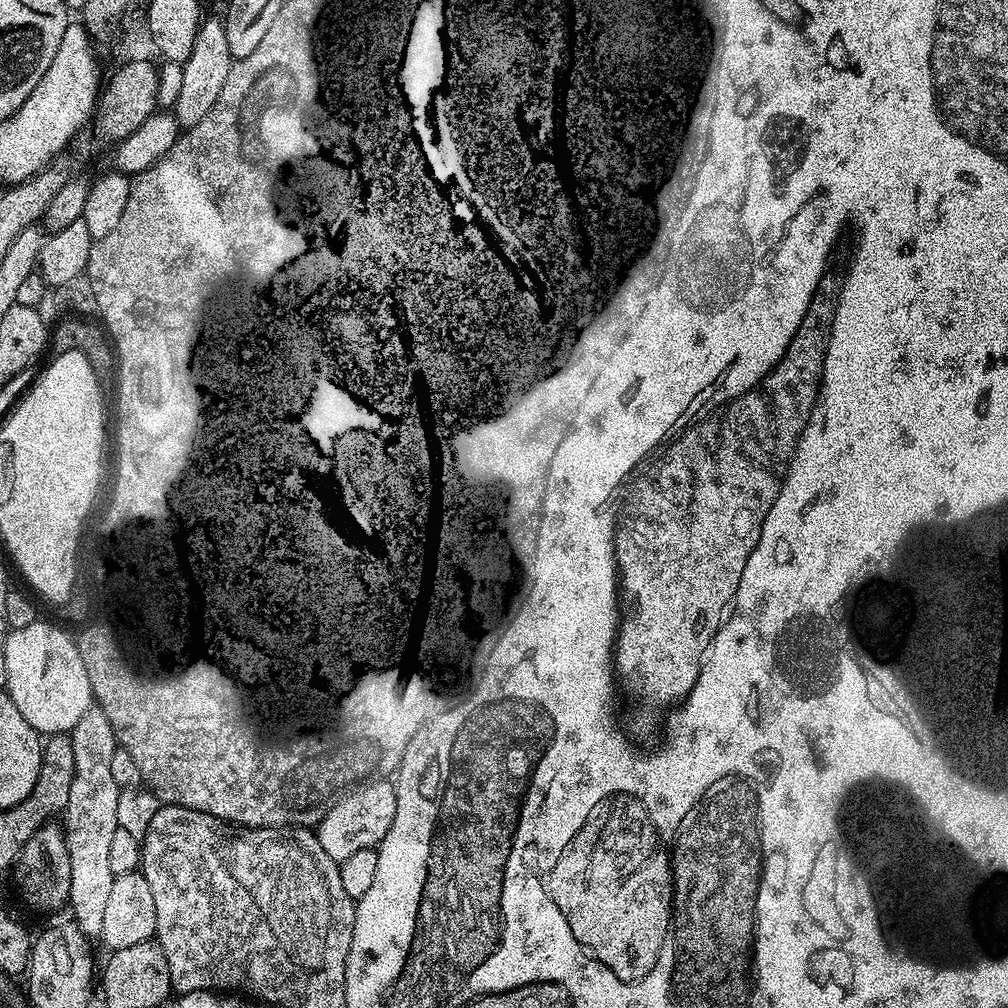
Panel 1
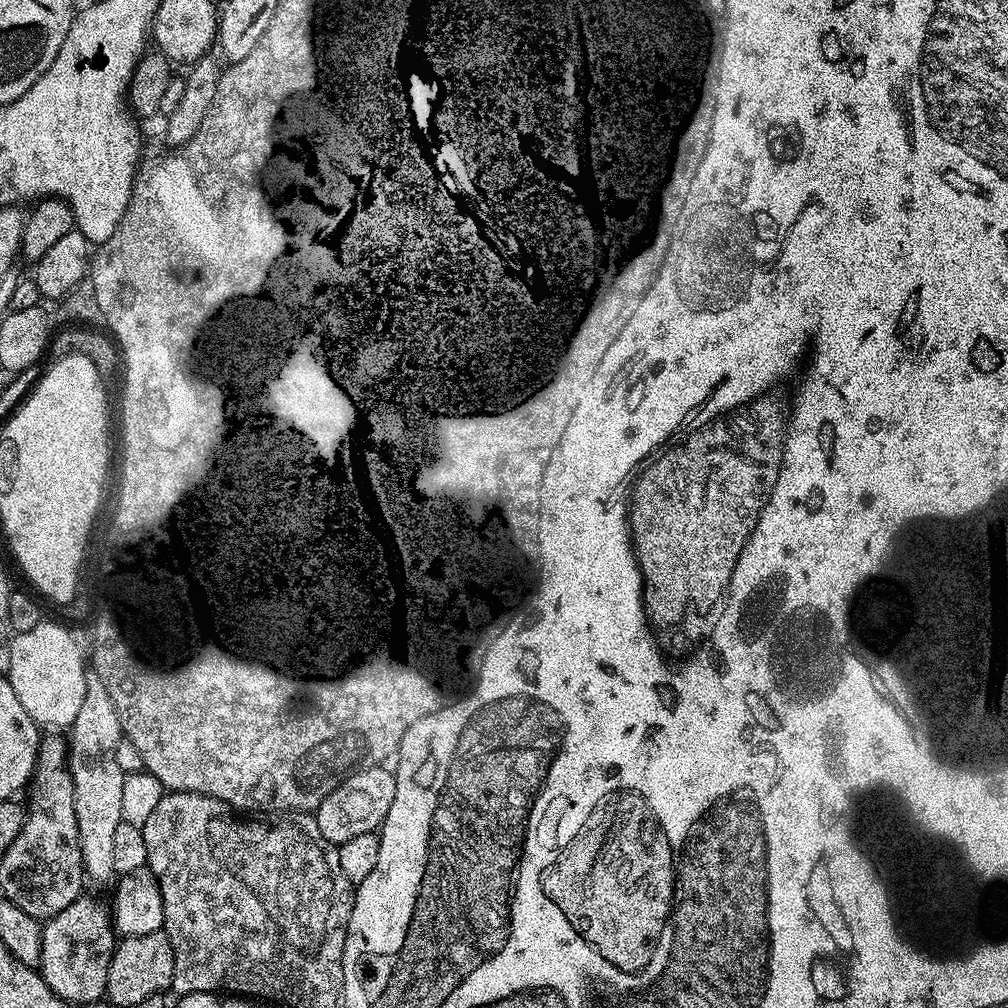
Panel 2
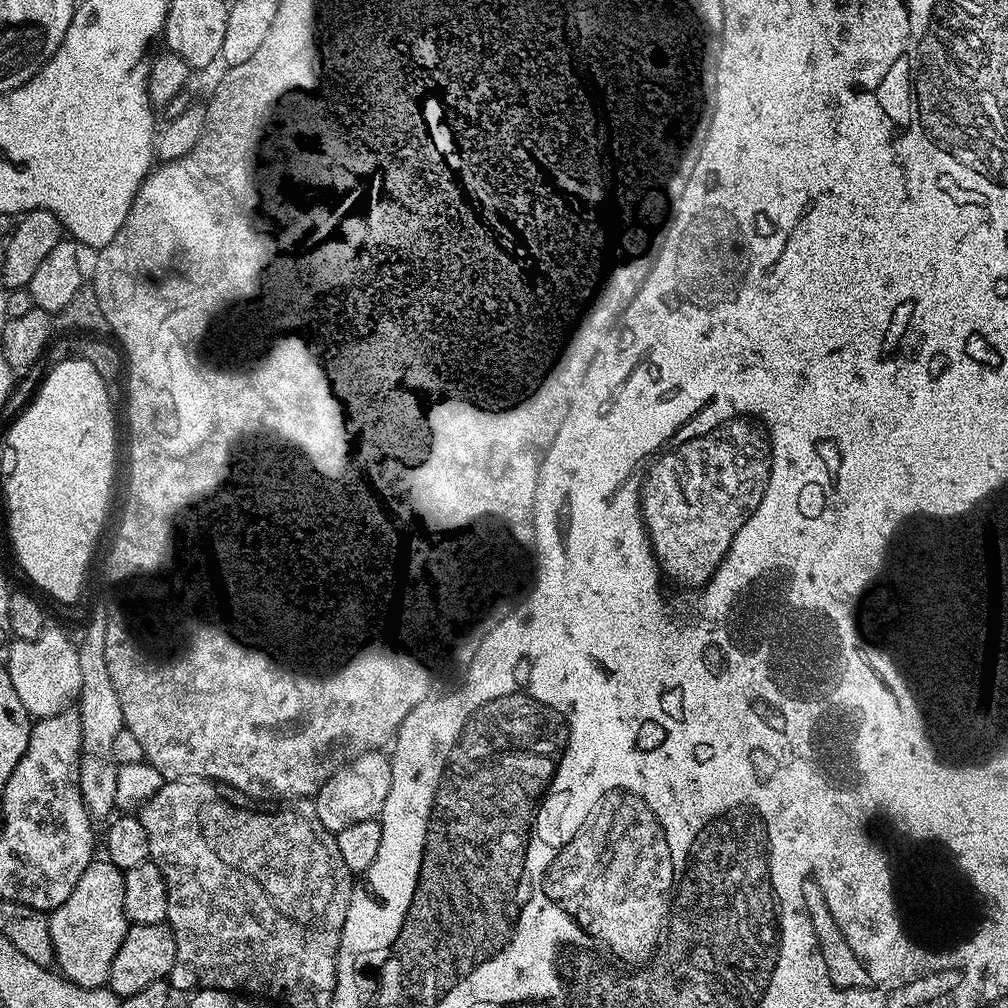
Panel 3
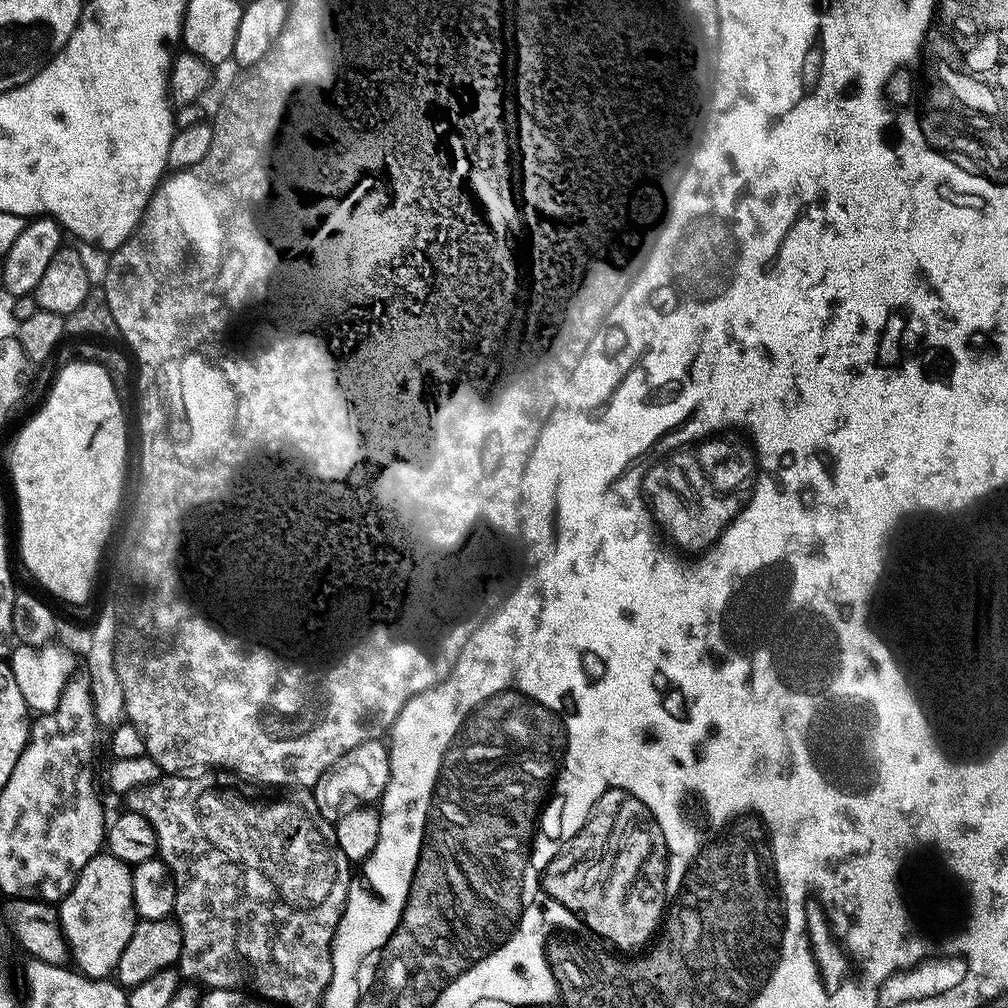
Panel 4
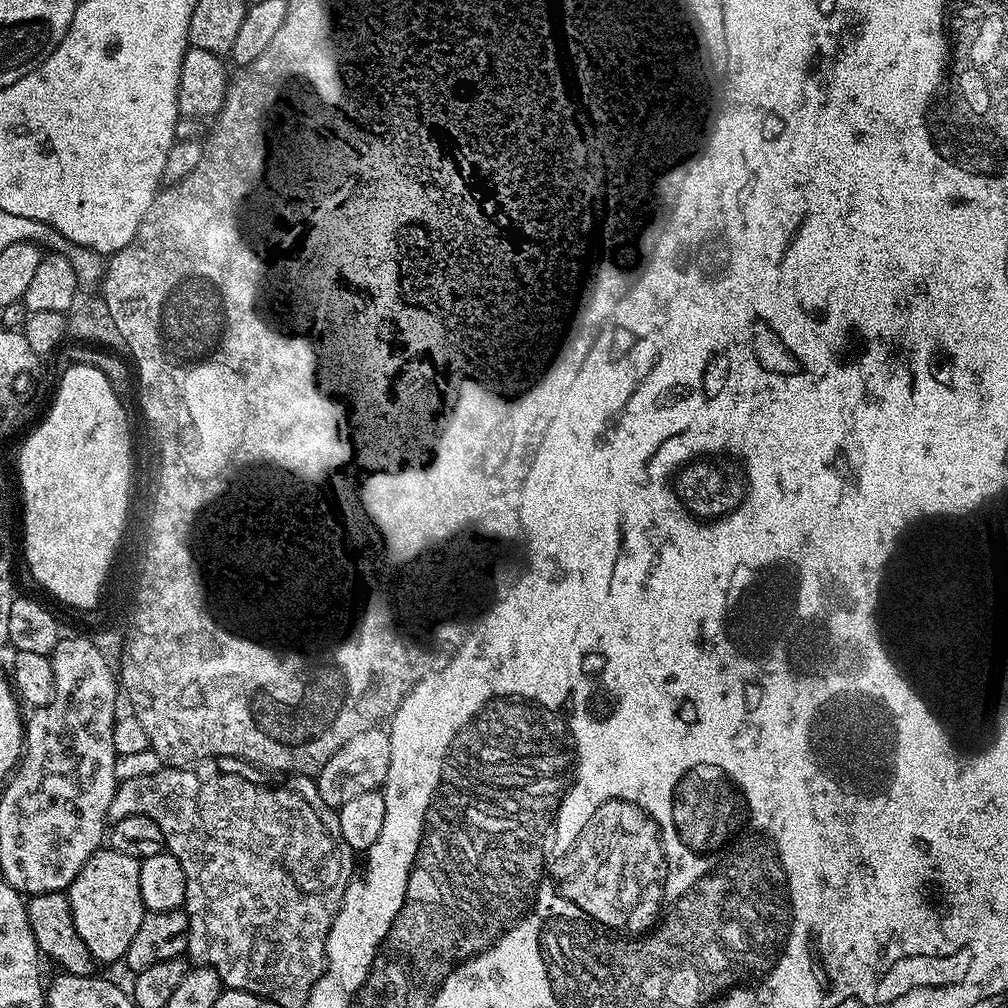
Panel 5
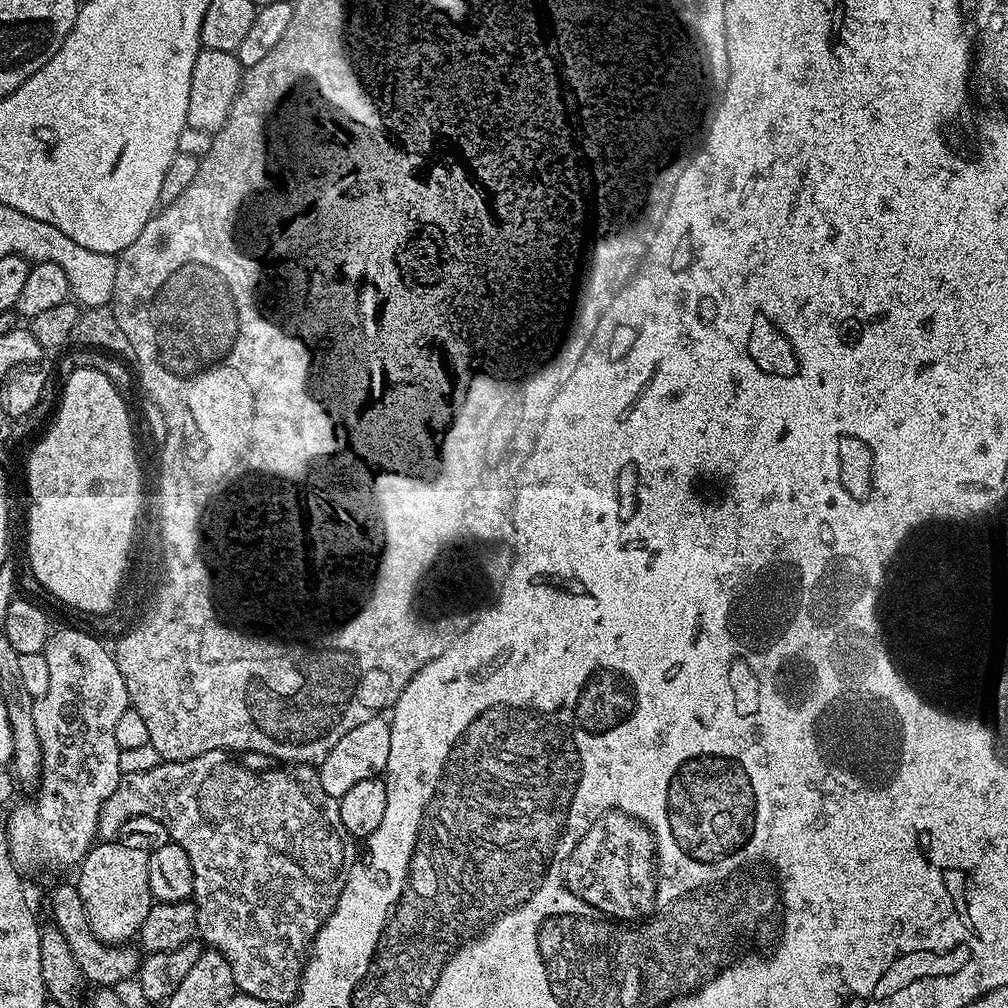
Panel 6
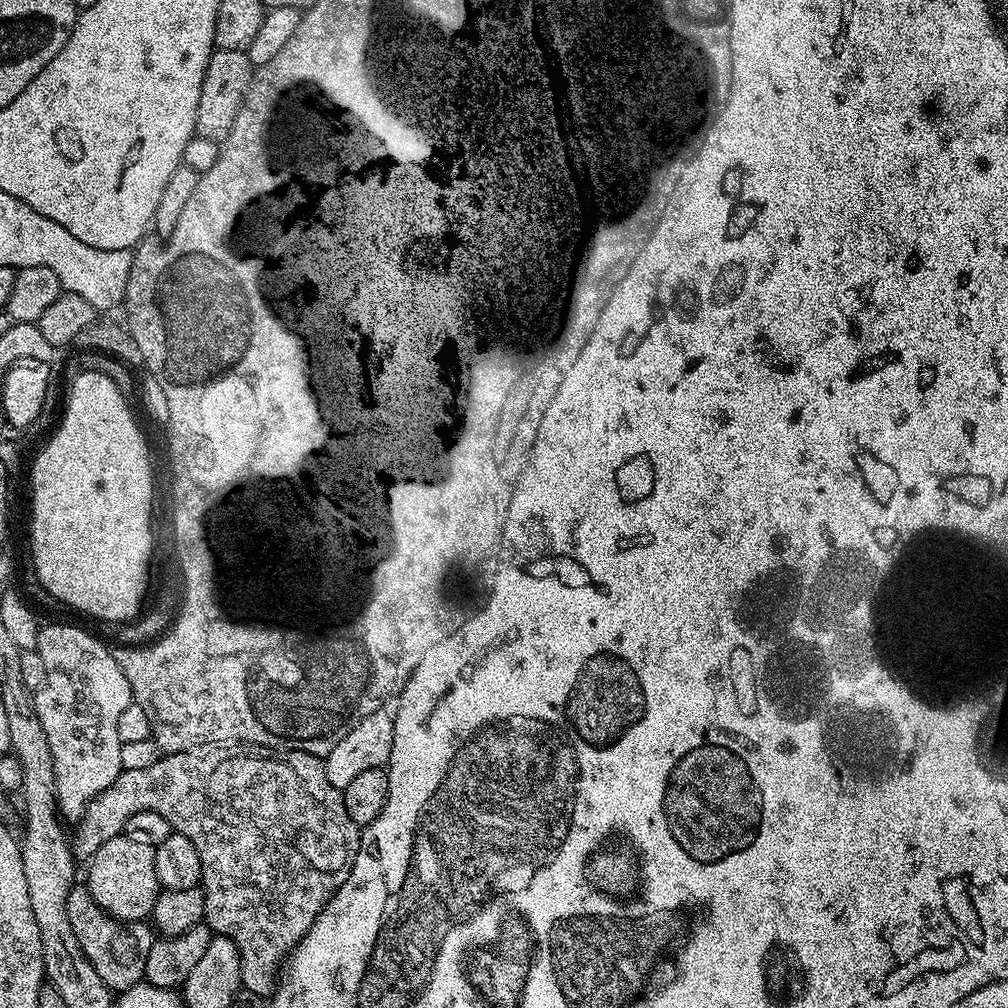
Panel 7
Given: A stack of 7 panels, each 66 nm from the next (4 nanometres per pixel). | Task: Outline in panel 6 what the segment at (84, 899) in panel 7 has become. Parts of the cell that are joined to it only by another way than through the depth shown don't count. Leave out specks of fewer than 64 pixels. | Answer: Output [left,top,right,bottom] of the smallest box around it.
[51,883,142,988]

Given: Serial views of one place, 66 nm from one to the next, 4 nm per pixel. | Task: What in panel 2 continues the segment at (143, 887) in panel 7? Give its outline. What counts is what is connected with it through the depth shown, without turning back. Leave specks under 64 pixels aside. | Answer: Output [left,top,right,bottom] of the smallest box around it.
[38,898,118,1005]

